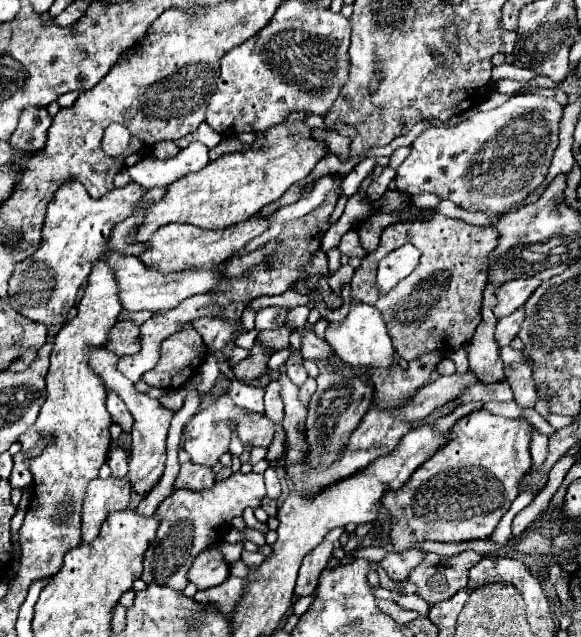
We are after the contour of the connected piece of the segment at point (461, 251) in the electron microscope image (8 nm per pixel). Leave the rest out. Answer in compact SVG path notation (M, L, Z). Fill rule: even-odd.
M440 213L432 215L428 221L394 223L384 229L378 249L368 253L362 259L362 265L354 271L350 281L350 297L352 301L360 299L364 303L378 299L374 307L386 321L394 349L406 361L412 361L416 355L434 349L450 351L458 345L464 345L480 323L482 289L488 281L488 255L496 249L496 245L498 233L494 225L470 225L462 219L450 219ZM404 243L420 247L420 263L390 293L378 295L374 285L378 261Z

